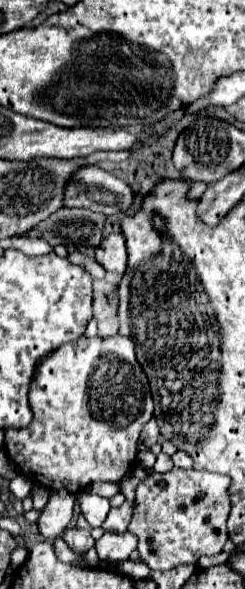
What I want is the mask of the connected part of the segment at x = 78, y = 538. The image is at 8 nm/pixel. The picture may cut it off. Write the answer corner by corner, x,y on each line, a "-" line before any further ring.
70,528
62,534
64,542
74,550
74,552
86,552
94,546
94,538
90,536
90,530
82,530
82,528

